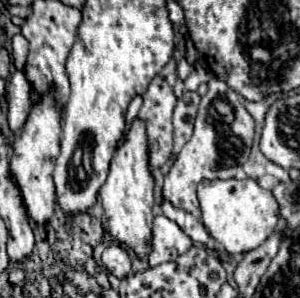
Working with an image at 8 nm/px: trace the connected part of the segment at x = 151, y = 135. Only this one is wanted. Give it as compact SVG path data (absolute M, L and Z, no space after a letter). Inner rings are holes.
M169 60L169 64L151 80L147 92L143 94L139 118L145 122L147 130L151 170L161 168L171 156L173 148L171 114L177 102L177 96L173 92L175 80L177 80L177 64L175 60Z

